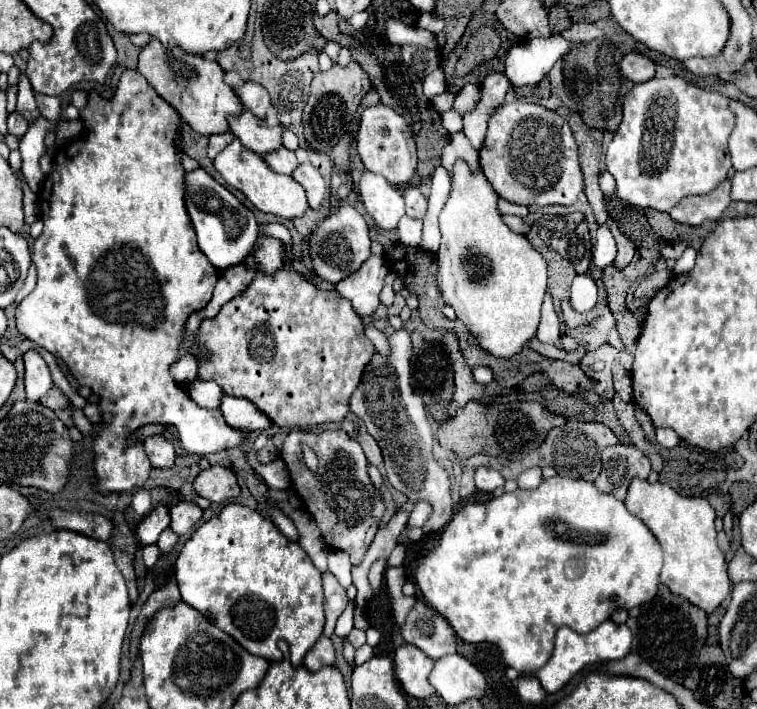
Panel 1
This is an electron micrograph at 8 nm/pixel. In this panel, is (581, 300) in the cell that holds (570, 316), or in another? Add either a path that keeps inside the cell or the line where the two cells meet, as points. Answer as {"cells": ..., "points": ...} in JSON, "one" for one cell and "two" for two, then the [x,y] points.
{"cells":"two","points":[[569,300],[569,303],[571,304],[573,309],[579,313],[585,314],[586,312],[590,312],[592,309],[598,306]]}

